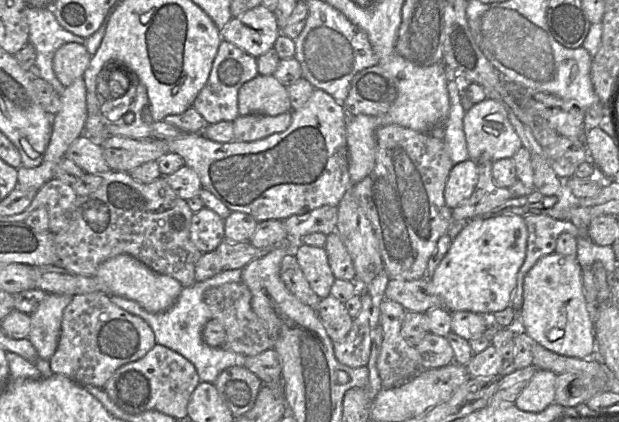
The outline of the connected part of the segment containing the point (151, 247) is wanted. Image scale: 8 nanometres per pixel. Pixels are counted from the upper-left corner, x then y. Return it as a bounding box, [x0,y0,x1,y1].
[54,170,203,287]

